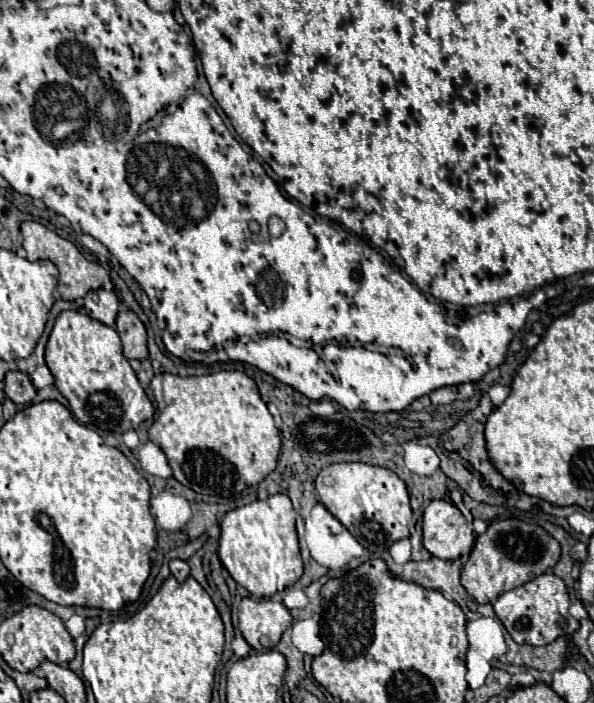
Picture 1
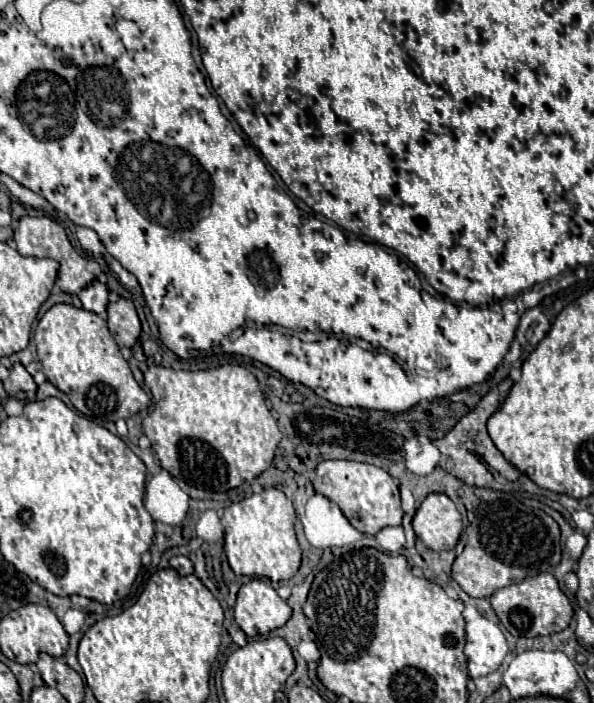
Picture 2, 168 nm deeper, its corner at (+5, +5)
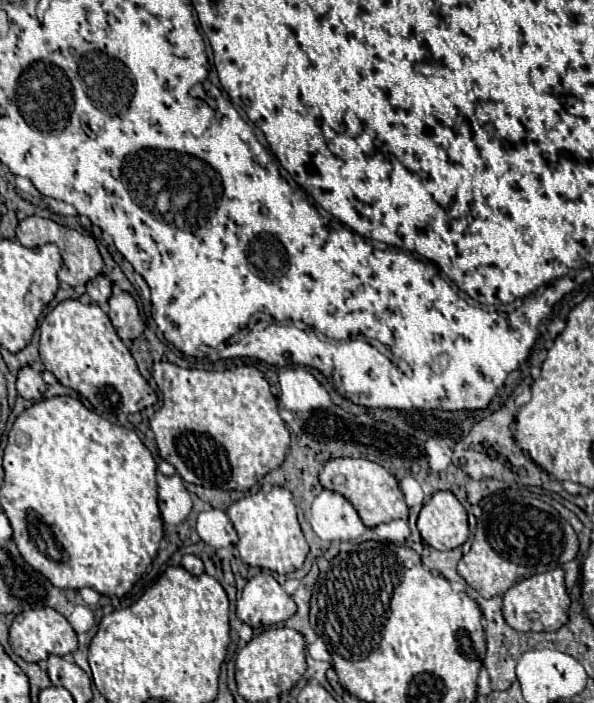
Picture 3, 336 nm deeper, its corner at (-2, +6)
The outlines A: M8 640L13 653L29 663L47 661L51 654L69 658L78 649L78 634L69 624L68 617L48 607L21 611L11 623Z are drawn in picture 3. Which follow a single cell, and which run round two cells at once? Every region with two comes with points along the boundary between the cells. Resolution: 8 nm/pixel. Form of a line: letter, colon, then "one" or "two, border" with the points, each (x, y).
A: one

